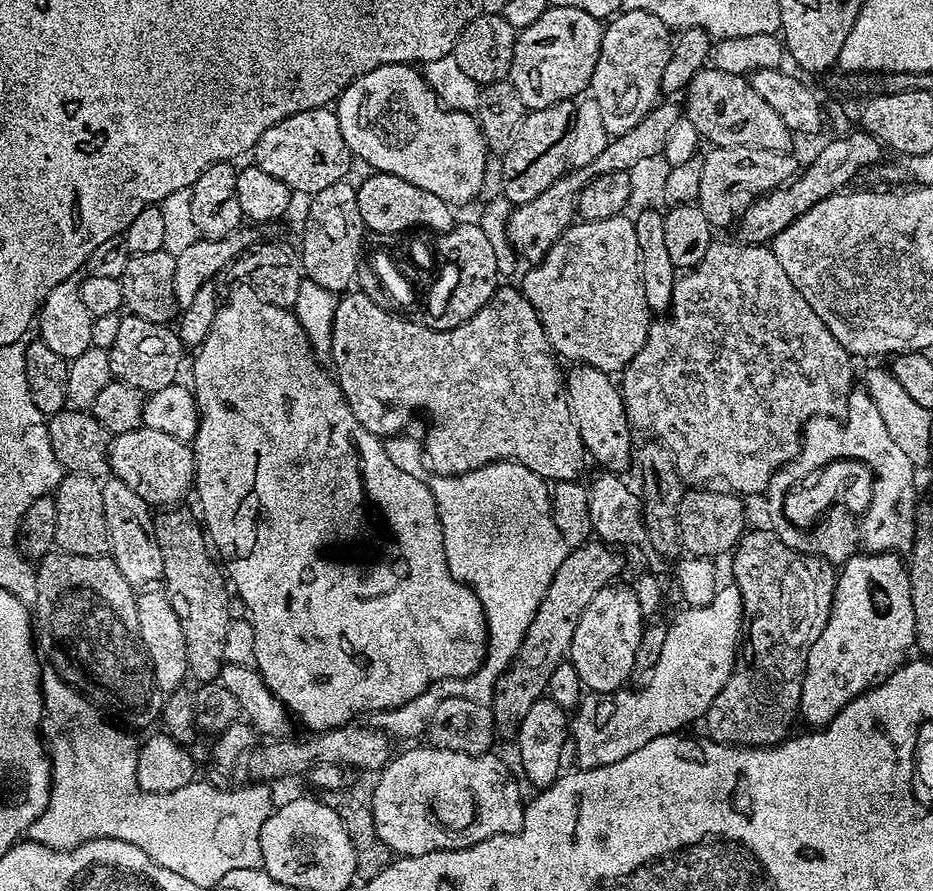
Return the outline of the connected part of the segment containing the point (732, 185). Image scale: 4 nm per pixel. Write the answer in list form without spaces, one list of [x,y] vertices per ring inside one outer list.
[[[712,146],[709,152],[702,156],[700,169],[702,170],[702,186],[700,187],[700,199],[698,201],[702,214],[706,214],[706,222],[710,222],[713,229],[728,228],[737,223],[753,202],[760,196],[782,188],[797,175],[796,160],[788,152],[775,152],[774,150],[762,150],[750,146]]]

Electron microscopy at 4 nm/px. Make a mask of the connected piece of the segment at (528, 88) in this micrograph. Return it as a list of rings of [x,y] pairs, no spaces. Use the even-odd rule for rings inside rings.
[[[549,7],[534,26],[519,29],[510,79],[525,109],[554,106],[563,100],[575,101],[581,95],[579,92],[589,87],[603,34],[601,21],[582,10],[569,8]]]

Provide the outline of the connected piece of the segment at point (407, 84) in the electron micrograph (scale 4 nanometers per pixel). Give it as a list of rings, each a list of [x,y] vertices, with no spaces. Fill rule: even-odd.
[[[387,64],[378,66],[378,70],[370,70],[362,74],[335,101],[334,111],[338,118],[338,126],[342,126],[342,138],[346,138],[346,146],[350,146],[353,157],[365,160],[369,164],[369,169],[394,174],[406,182],[414,182],[414,186],[422,186],[422,190],[430,190],[430,194],[438,194],[448,204],[459,206],[459,204],[468,204],[480,192],[480,187],[484,184],[484,175],[488,172],[488,160],[490,153],[488,143],[484,140],[484,135],[480,129],[480,121],[470,112],[456,112],[453,108],[446,108],[440,103],[440,99],[434,94],[434,90],[424,80],[423,71],[419,67],[411,64]]]

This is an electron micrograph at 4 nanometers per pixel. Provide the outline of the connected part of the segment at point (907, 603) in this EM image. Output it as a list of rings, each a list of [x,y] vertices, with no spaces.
[[[865,552],[845,560],[836,577],[832,613],[828,616],[818,642],[810,646],[804,675],[800,682],[799,715],[808,726],[828,724],[855,696],[881,684],[890,673],[905,663],[916,642],[914,598],[908,577],[908,564],[894,552]]]

